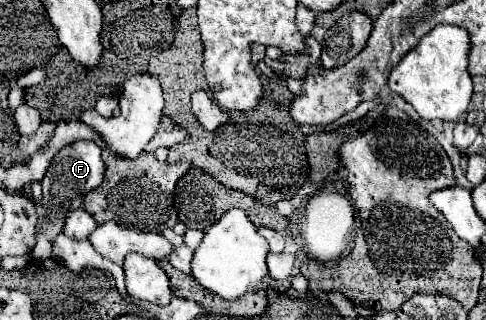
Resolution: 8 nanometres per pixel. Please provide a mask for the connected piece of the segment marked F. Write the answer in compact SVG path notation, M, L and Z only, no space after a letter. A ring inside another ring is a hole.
M77 140L65 148L61 148L55 158L51 160L51 166L47 168L47 174L43 178L43 202L37 204L37 244L31 252L33 258L49 258L51 254L51 240L61 232L65 224L65 214L71 210L71 204L75 202L75 208L83 204L83 196L97 188L103 182L105 162L101 158L103 150L91 142L91 140Z

